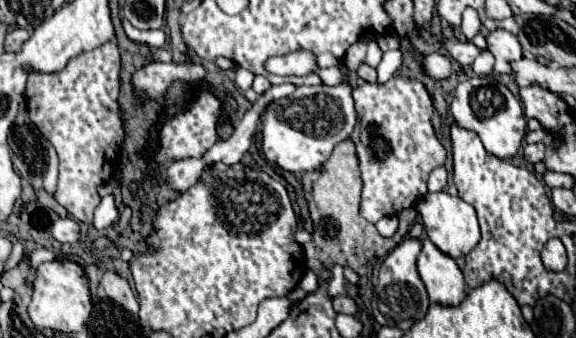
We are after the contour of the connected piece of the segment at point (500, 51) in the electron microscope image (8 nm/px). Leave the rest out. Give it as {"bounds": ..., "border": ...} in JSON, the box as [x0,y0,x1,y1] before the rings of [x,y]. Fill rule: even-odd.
{"bounds":[486,28,522,74],"border":[[[496,28],[496,30],[488,32],[486,42],[488,42],[488,50],[496,58],[494,72],[510,74],[510,62],[522,58],[522,46],[516,40],[516,36],[506,32],[506,30],[502,30],[502,28]]]}

